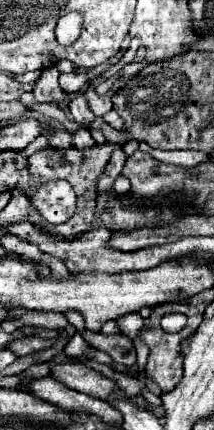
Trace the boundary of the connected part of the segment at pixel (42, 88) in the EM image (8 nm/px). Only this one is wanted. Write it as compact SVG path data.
M55 65L43 69L39 81L35 83L35 99L39 103L55 103L65 97L65 91L59 87L59 71Z

